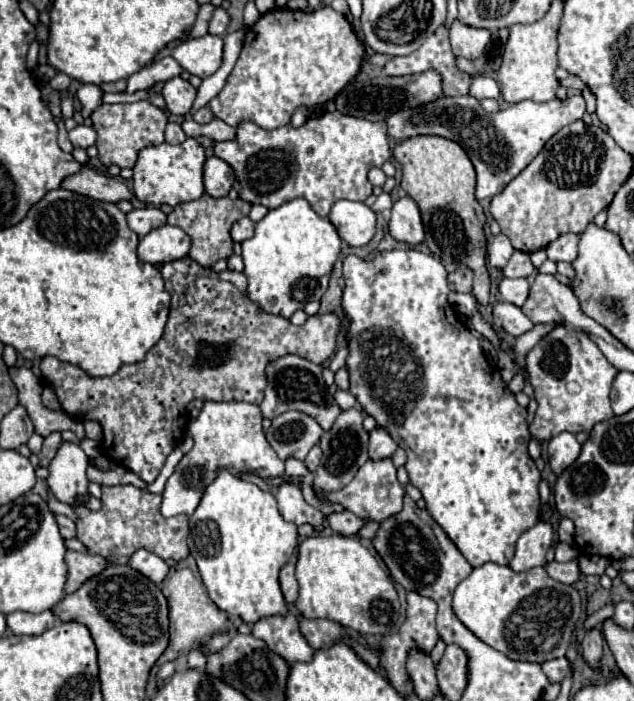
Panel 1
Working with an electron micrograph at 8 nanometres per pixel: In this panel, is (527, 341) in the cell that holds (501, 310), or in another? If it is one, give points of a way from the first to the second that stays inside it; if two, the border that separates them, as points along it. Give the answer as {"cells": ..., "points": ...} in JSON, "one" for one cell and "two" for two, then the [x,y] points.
{"cells":"two","points":[[516,337],[522,336],[523,334],[529,332],[529,330],[531,330],[531,328],[534,326],[534,324]]}

